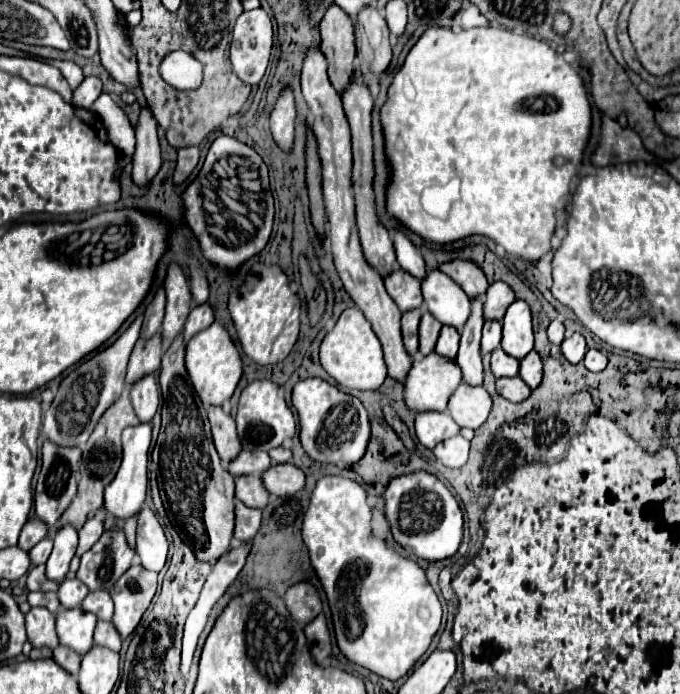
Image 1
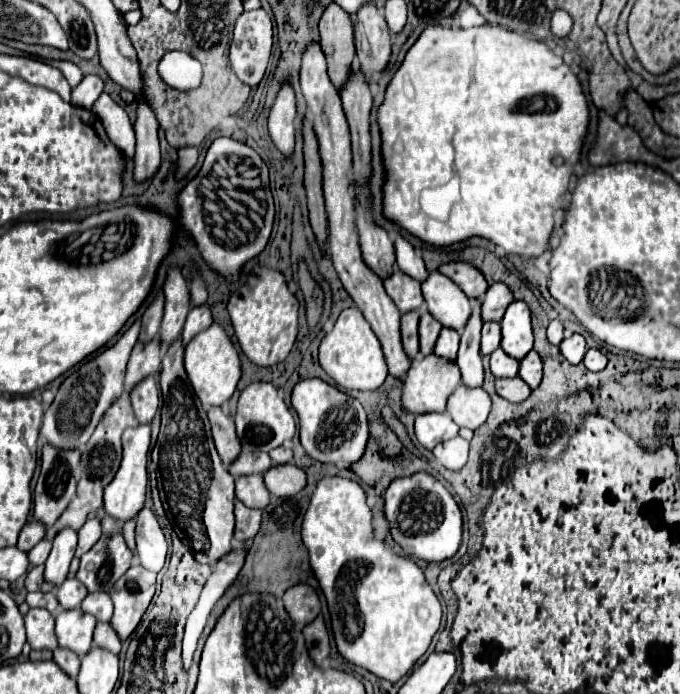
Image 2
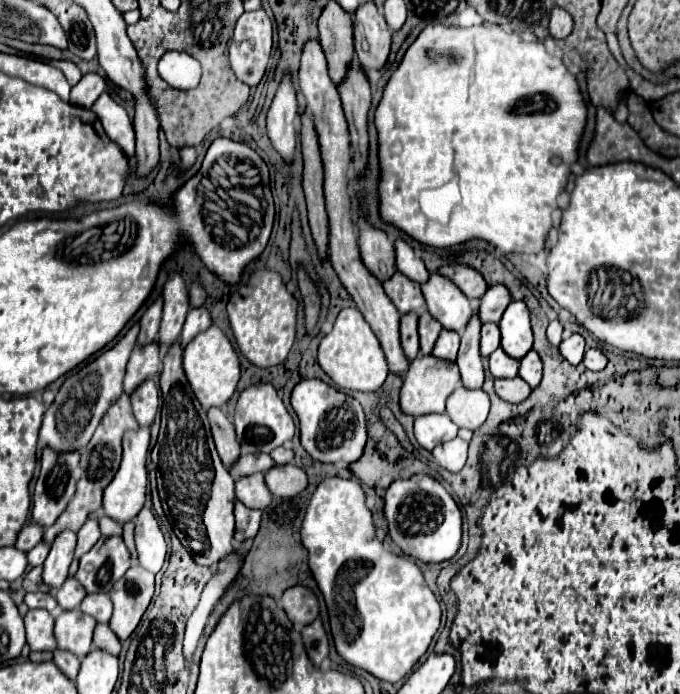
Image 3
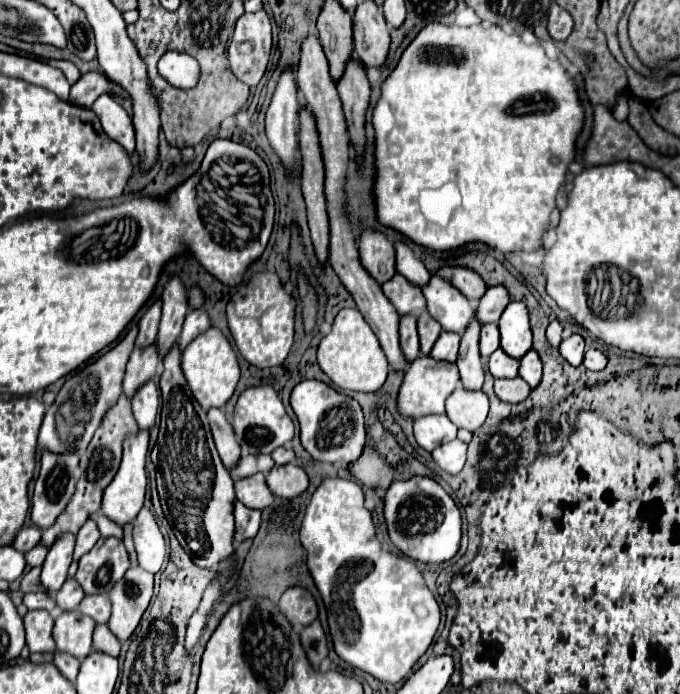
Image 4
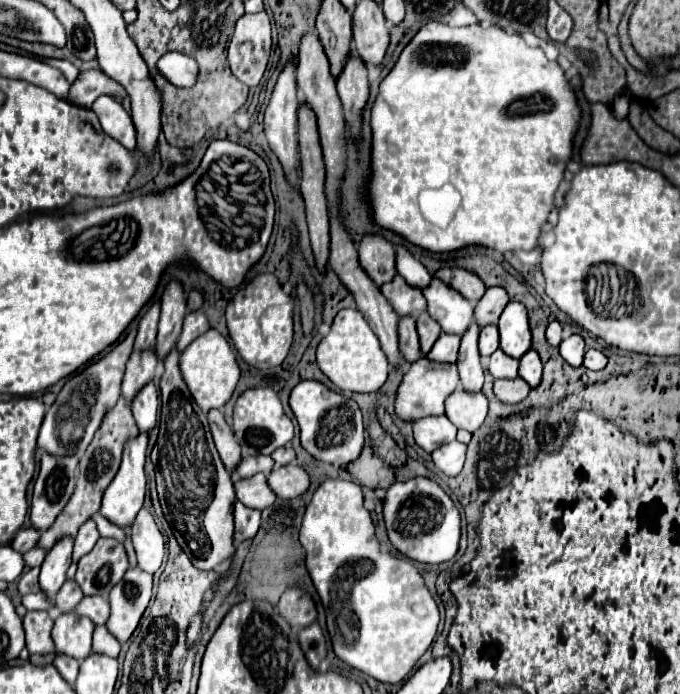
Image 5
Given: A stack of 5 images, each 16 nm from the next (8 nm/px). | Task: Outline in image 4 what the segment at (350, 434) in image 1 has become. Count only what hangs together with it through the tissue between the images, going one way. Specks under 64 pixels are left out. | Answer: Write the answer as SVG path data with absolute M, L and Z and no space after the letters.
M302 380L294 386L290 404L298 416L302 446L314 460L348 466L356 460L356 454L362 454L362 448L366 444L366 424L362 408L354 398L336 392L320 380Z

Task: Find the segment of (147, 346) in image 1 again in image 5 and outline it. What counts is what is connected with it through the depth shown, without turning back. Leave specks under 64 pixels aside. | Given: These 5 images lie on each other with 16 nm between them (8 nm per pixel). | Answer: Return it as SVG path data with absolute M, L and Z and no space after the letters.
M148 348L148 352L132 352L128 364L126 364L126 374L122 382L122 396L130 402L136 392L152 380L154 370L160 360L156 360L156 350Z

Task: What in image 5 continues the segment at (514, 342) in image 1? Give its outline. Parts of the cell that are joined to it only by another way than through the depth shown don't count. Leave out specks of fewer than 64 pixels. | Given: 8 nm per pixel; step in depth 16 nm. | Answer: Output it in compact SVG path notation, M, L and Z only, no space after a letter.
M510 302L500 316L498 328L500 328L500 348L508 356L522 358L530 350L532 334L530 334L528 312L524 304Z

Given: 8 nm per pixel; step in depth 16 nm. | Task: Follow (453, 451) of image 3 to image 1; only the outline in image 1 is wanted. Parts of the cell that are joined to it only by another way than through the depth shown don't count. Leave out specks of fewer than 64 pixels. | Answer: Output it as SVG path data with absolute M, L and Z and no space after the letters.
M456 434L452 440L442 440L436 448L434 448L434 454L436 458L448 466L448 468L460 468L466 460L468 460L468 448L470 448L470 442Z

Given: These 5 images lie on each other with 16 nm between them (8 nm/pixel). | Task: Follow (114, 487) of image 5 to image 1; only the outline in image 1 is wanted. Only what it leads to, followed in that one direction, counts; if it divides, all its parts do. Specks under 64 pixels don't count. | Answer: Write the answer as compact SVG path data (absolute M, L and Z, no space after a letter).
M138 424L132 428L126 428L122 432L122 448L124 448L124 458L122 458L122 466L116 474L116 478L106 486L104 492L104 508L120 518L120 520L128 520L130 516L134 516L144 498L146 498L146 490L148 490L148 448L150 448L150 436L152 436L152 424Z

